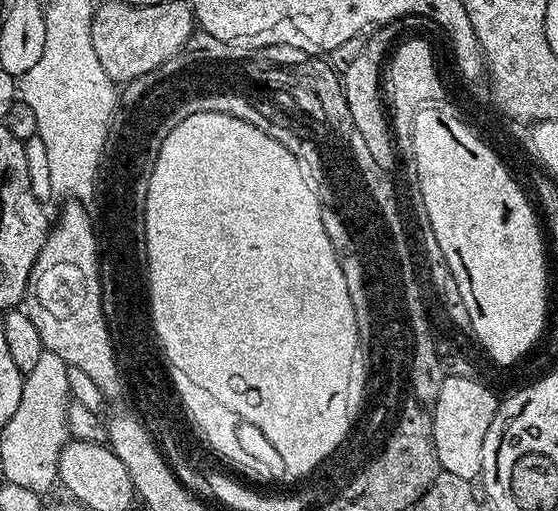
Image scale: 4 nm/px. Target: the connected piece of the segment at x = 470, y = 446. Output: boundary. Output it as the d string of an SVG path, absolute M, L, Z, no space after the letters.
M473 376L445 377L440 387L440 395L434 400L432 416L434 419L434 442L436 455L441 472L460 475L460 479L472 481L481 478L482 456L484 455L484 435L488 435L488 427L496 415L500 404L499 398L494 398L494 393L486 385L473 381Z

